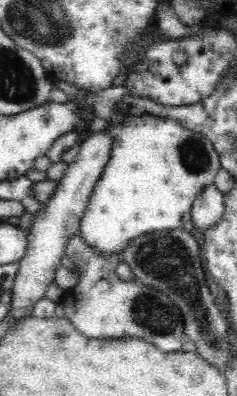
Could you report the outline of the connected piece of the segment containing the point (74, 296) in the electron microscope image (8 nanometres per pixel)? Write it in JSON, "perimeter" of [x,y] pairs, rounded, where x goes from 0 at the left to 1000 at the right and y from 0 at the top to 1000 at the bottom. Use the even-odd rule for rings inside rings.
{"perimeter":[[[316,588],[278,621],[278,646],[338,677],[333,707],[257,753],[274,801],[363,854],[578,854],[646,869],[692,891],[764,886],[785,859],[768,788],[692,740],[549,702],[519,707],[485,687],[515,644],[418,644]]]}

